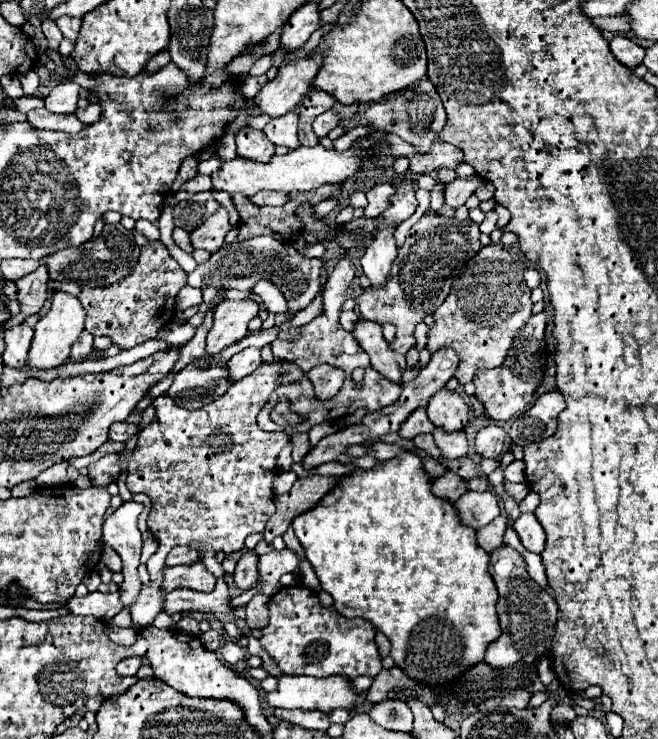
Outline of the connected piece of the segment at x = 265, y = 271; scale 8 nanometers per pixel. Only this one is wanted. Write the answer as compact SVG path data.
M256 236L252 240L232 244L224 244L218 252L214 252L206 262L198 264L196 270L188 276L188 286L206 288L214 286L236 288L236 290L252 290L258 280L268 280L280 288L280 292L288 300L288 312L298 312L306 308L316 294L320 292L320 274L328 270L328 262L324 258L308 258L294 250L290 244L280 244L280 240L270 236Z

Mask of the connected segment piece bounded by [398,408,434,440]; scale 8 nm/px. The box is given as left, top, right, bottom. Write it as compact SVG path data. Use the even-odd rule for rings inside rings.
M416 408L416 412L412 412L412 416L408 416L408 420L404 420L404 424L402 424L402 428L400 428L398 434L402 438L412 440L418 434L432 432L432 428L434 428L434 424L428 420L426 408Z

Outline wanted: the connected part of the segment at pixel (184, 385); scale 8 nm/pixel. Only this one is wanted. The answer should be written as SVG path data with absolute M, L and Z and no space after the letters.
M188 364L186 368L174 374L174 382L168 388L168 396L180 402L182 408L196 410L222 396L230 388L230 384L232 382L228 380L224 364Z

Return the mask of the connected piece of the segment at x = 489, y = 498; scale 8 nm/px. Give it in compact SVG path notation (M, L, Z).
M466 492L456 500L456 510L466 526L482 528L500 514L500 504L494 492Z

